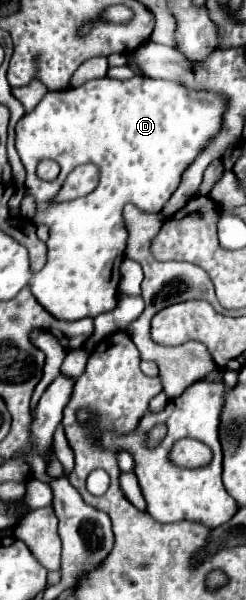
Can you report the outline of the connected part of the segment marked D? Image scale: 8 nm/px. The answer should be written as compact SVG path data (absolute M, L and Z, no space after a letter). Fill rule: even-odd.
M134 76L126 82L118 80L90 80L78 88L66 88L48 92L40 104L28 112L16 124L16 150L26 166L26 194L36 200L34 224L46 224L50 228L48 238L48 262L34 274L34 284L29 286L36 300L56 318L76 322L82 318L96 318L112 312L118 306L118 266L124 260L126 226L122 220L122 208L134 204L146 212L160 212L170 194L178 188L182 170L198 156L198 150L220 130L224 110L224 98L208 92L190 92L176 82L166 80L140 80ZM40 160L54 160L62 172L56 180L48 182L36 174ZM96 164L100 168L100 182L94 192L66 202L56 202L56 194L64 186L66 176L82 166Z

